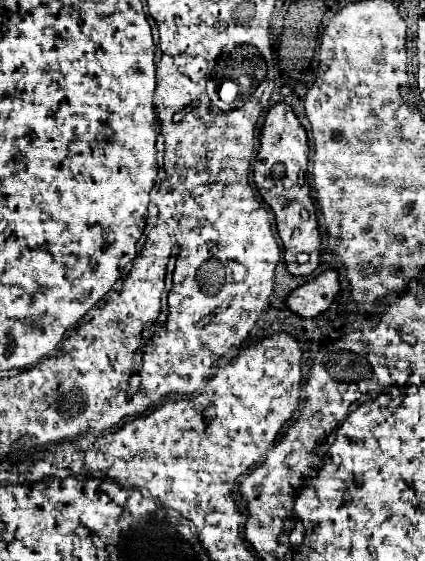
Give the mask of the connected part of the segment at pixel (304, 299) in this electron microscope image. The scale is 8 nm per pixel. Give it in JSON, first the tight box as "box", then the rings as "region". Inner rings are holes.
{"box":[287,268,339,318],"region":[[[329,268],[313,280],[305,282],[297,290],[293,290],[287,298],[287,306],[299,316],[313,318],[319,312],[325,312],[339,292],[339,272]]]}

